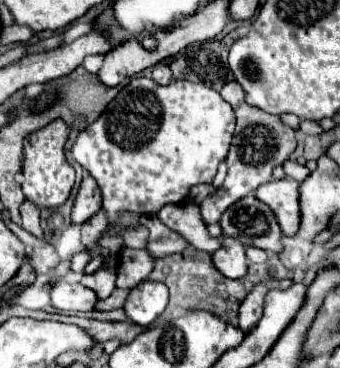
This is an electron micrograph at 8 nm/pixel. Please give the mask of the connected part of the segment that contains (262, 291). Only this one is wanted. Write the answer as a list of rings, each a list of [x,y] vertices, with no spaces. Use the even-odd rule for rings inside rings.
[[[283,278],[283,280],[267,280],[267,282],[261,282],[255,286],[255,290],[251,290],[241,306],[239,306],[239,328],[243,332],[249,332],[261,318],[263,314],[263,300],[265,300],[265,294],[273,288],[289,288],[293,282],[289,278]]]

